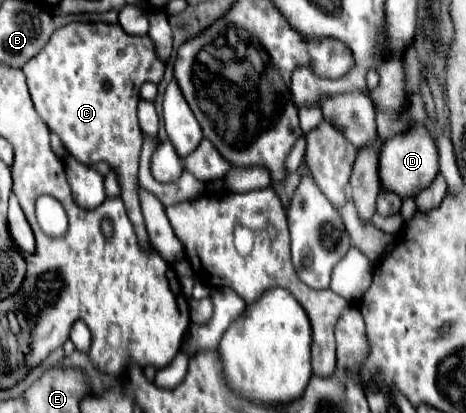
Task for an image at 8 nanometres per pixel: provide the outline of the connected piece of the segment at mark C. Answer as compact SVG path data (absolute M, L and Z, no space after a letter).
M70 22L54 32L46 48L22 66L30 96L38 116L58 134L64 148L86 166L100 160L116 170L120 198L134 224L138 244L144 252L154 252L146 236L138 200L138 158L142 148L142 132L138 126L138 92L148 80L160 82L164 62L154 52L148 36L130 36L118 24L106 22Z

